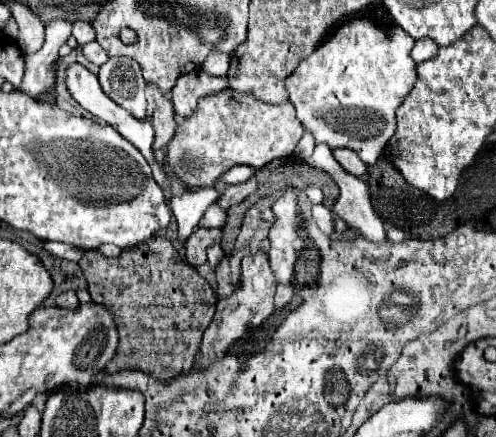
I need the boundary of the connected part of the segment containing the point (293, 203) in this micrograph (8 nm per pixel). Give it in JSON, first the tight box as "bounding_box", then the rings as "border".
{"bounding_box":[270,188,298,284],"border":[[[296,188],[286,190],[286,194],[272,206],[276,222],[270,230],[270,268],[276,282],[290,284],[294,274],[294,262],[298,258],[294,250],[296,240],[296,216],[298,216],[298,192]]]}

